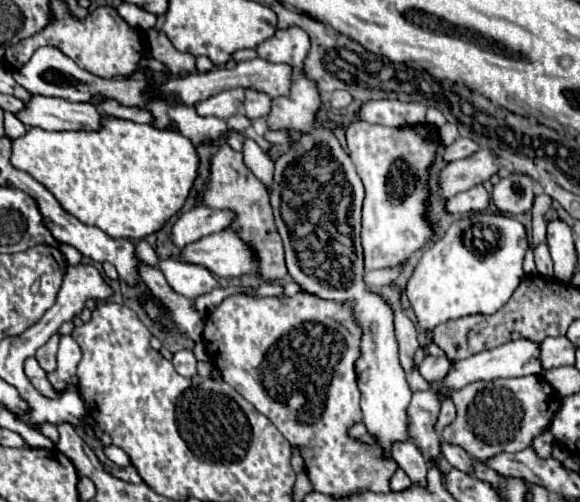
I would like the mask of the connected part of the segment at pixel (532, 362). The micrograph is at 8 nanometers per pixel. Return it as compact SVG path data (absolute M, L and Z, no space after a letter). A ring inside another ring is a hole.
M520 338L520 340L512 340L504 346L474 354L466 360L454 362L452 370L448 372L448 376L444 378L444 394L448 396L452 390L458 390L470 382L476 380L494 380L494 378L512 378L512 376L530 376L530 374L540 374L542 366L540 366L540 344L532 342L528 338Z

